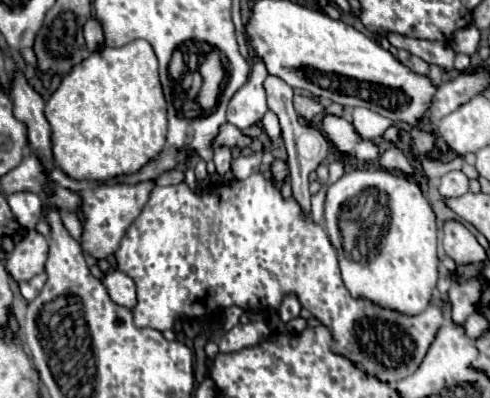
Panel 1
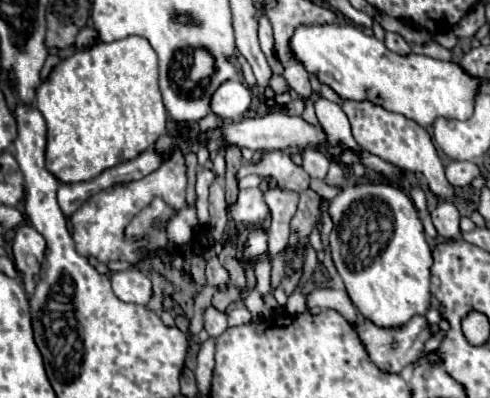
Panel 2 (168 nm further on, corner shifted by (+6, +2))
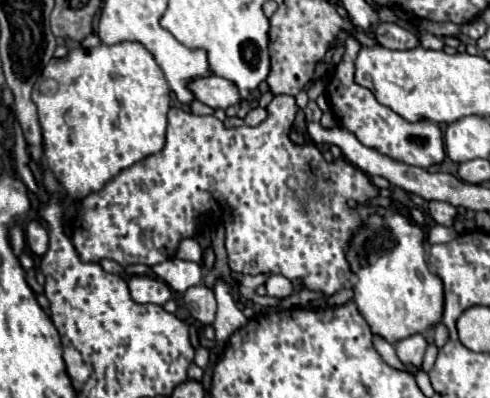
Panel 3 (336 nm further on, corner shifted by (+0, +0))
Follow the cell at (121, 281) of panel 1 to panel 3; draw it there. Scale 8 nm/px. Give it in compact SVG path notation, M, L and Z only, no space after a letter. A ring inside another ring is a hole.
M131 276L127 280L131 298L137 304L157 304L163 306L171 298L169 286L153 276Z

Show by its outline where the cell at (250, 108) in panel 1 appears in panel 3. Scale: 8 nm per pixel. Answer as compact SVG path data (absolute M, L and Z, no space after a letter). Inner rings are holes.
M221 76L195 80L189 84L189 88L197 100L211 106L213 110L219 110L219 108L227 110L229 106L239 106L243 100L239 88L231 80L225 80Z

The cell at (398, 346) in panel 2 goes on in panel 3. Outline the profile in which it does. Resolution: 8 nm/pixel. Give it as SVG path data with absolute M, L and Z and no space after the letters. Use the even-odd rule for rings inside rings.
M413 334L395 344L395 352L397 352L399 360L405 364L409 374L415 374L415 370L421 366L425 348L427 348L427 342L425 342L423 334Z

